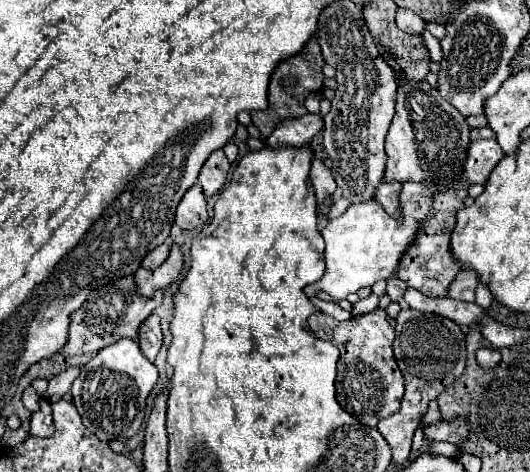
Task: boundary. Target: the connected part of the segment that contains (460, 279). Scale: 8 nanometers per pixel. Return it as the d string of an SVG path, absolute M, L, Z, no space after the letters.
M463 270L457 274L457 278L449 284L449 298L463 300L463 302L473 302L475 300L475 288L477 288L477 274Z

